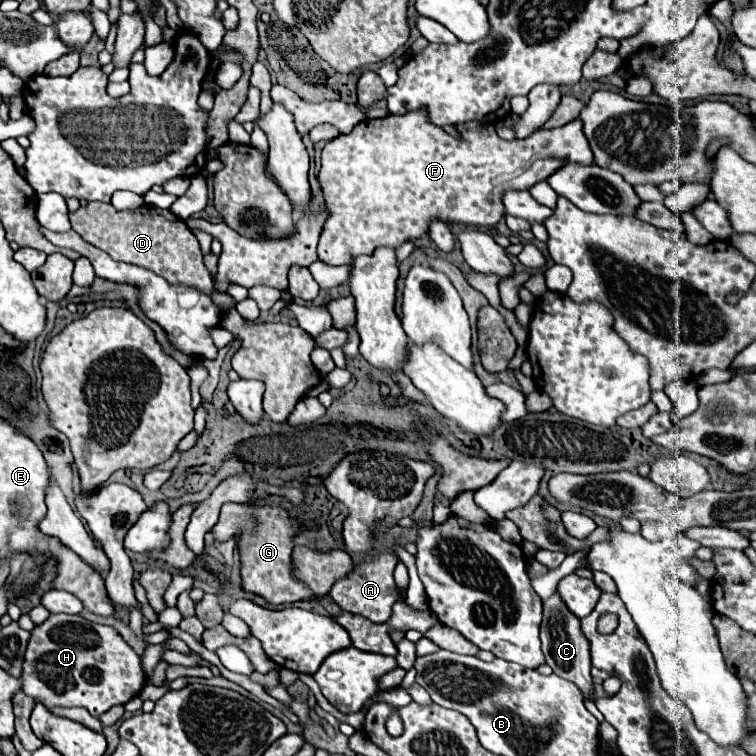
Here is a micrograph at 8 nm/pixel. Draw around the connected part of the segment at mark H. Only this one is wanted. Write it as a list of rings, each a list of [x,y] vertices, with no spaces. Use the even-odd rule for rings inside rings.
[[[50,615],[40,627],[32,629],[32,637],[28,641],[28,649],[24,655],[22,667],[22,691],[32,699],[40,701],[48,709],[52,707],[84,707],[94,717],[108,711],[114,705],[124,705],[128,699],[138,695],[144,687],[146,675],[140,665],[140,657],[134,649],[120,637],[114,627],[98,625],[82,615]]]

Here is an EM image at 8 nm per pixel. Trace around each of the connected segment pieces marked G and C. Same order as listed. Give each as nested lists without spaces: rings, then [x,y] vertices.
[[[224,503],[220,509],[218,523],[212,527],[212,535],[218,542],[228,541],[232,535],[242,531],[240,539],[240,559],[242,559],[242,583],[246,591],[258,593],[274,605],[294,603],[300,599],[310,599],[312,593],[298,581],[292,579],[290,559],[292,559],[292,535],[298,527],[290,521],[288,513],[280,507],[246,507],[240,503]]]
[[[558,595],[544,601],[544,623],[542,623],[540,639],[542,639],[544,659],[552,667],[552,671],[558,677],[576,683],[582,689],[582,693],[588,697],[590,691],[592,691],[592,677],[590,677],[592,661],[590,661],[588,641],[584,639],[584,635],[580,631],[580,619],[576,619],[576,615],[572,615],[564,607],[564,603],[562,603],[562,599]]]

